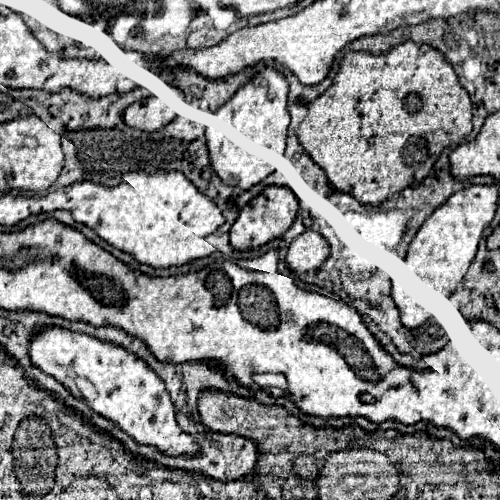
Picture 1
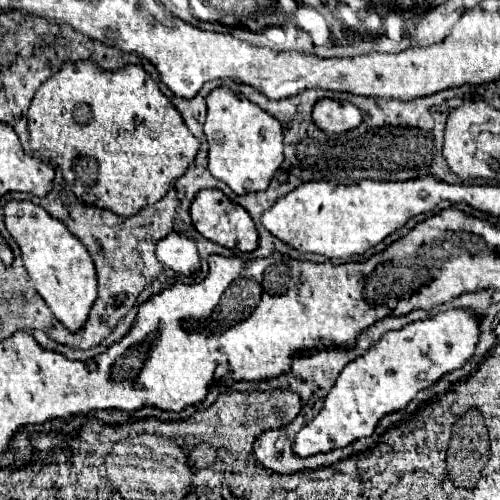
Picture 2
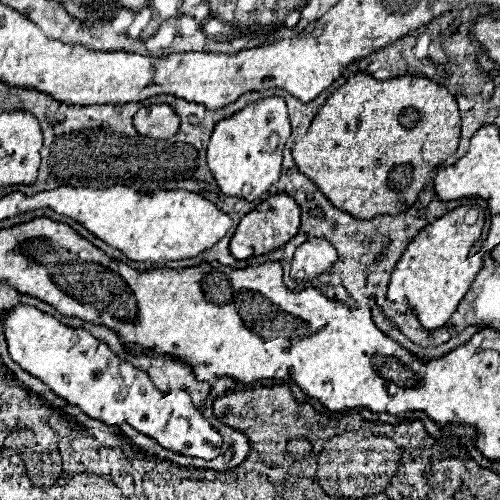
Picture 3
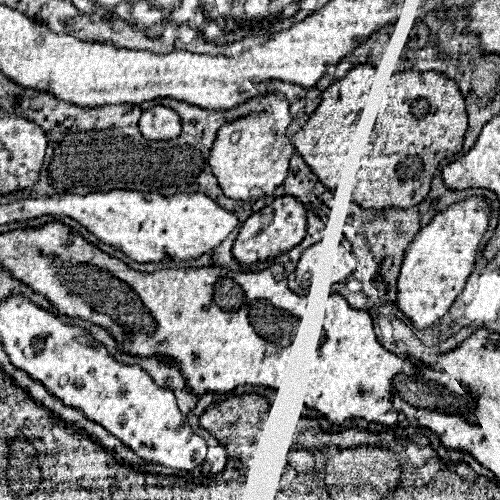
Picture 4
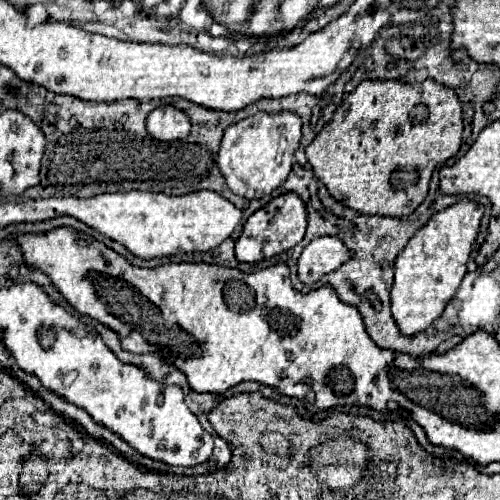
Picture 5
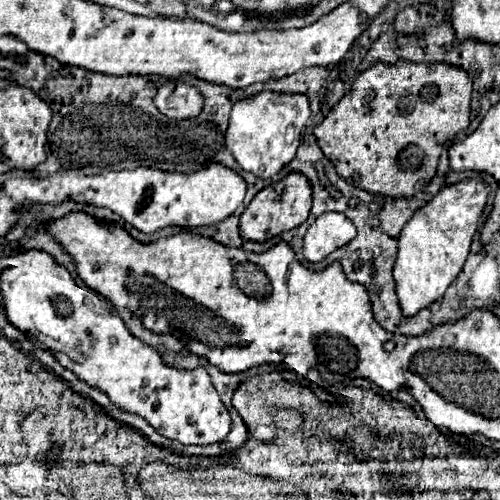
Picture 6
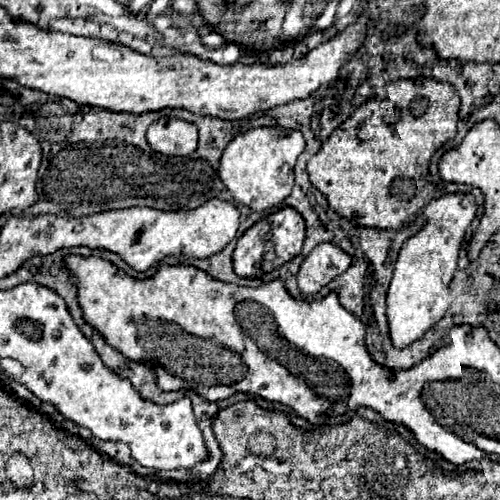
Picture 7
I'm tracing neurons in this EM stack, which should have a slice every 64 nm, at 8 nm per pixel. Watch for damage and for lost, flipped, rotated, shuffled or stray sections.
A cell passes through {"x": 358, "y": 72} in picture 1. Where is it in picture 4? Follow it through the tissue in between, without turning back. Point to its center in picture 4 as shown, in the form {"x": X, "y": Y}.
{"x": 381, "y": 138}

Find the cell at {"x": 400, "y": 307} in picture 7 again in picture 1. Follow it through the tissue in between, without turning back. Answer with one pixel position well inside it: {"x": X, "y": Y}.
{"x": 436, "y": 263}

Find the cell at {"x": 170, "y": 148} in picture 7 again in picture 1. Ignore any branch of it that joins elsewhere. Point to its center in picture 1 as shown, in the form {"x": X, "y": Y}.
{"x": 158, "y": 111}

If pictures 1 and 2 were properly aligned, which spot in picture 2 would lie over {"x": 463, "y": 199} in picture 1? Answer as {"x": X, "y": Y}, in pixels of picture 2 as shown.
{"x": 35, "y": 214}

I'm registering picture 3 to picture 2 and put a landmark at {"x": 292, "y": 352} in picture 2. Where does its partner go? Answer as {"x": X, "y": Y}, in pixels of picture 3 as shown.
{"x": 198, "y": 356}

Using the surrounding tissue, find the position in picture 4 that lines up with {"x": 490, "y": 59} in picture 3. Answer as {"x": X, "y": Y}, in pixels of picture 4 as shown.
{"x": 499, "y": 49}

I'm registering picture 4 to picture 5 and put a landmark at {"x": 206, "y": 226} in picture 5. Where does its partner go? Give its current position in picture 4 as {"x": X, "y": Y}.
{"x": 200, "y": 230}

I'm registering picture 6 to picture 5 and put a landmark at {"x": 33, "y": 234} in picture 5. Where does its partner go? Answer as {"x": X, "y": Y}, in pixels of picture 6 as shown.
{"x": 41, "y": 205}

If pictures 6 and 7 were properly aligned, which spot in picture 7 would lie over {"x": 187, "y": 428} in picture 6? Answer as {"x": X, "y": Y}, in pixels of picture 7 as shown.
{"x": 167, "y": 456}

